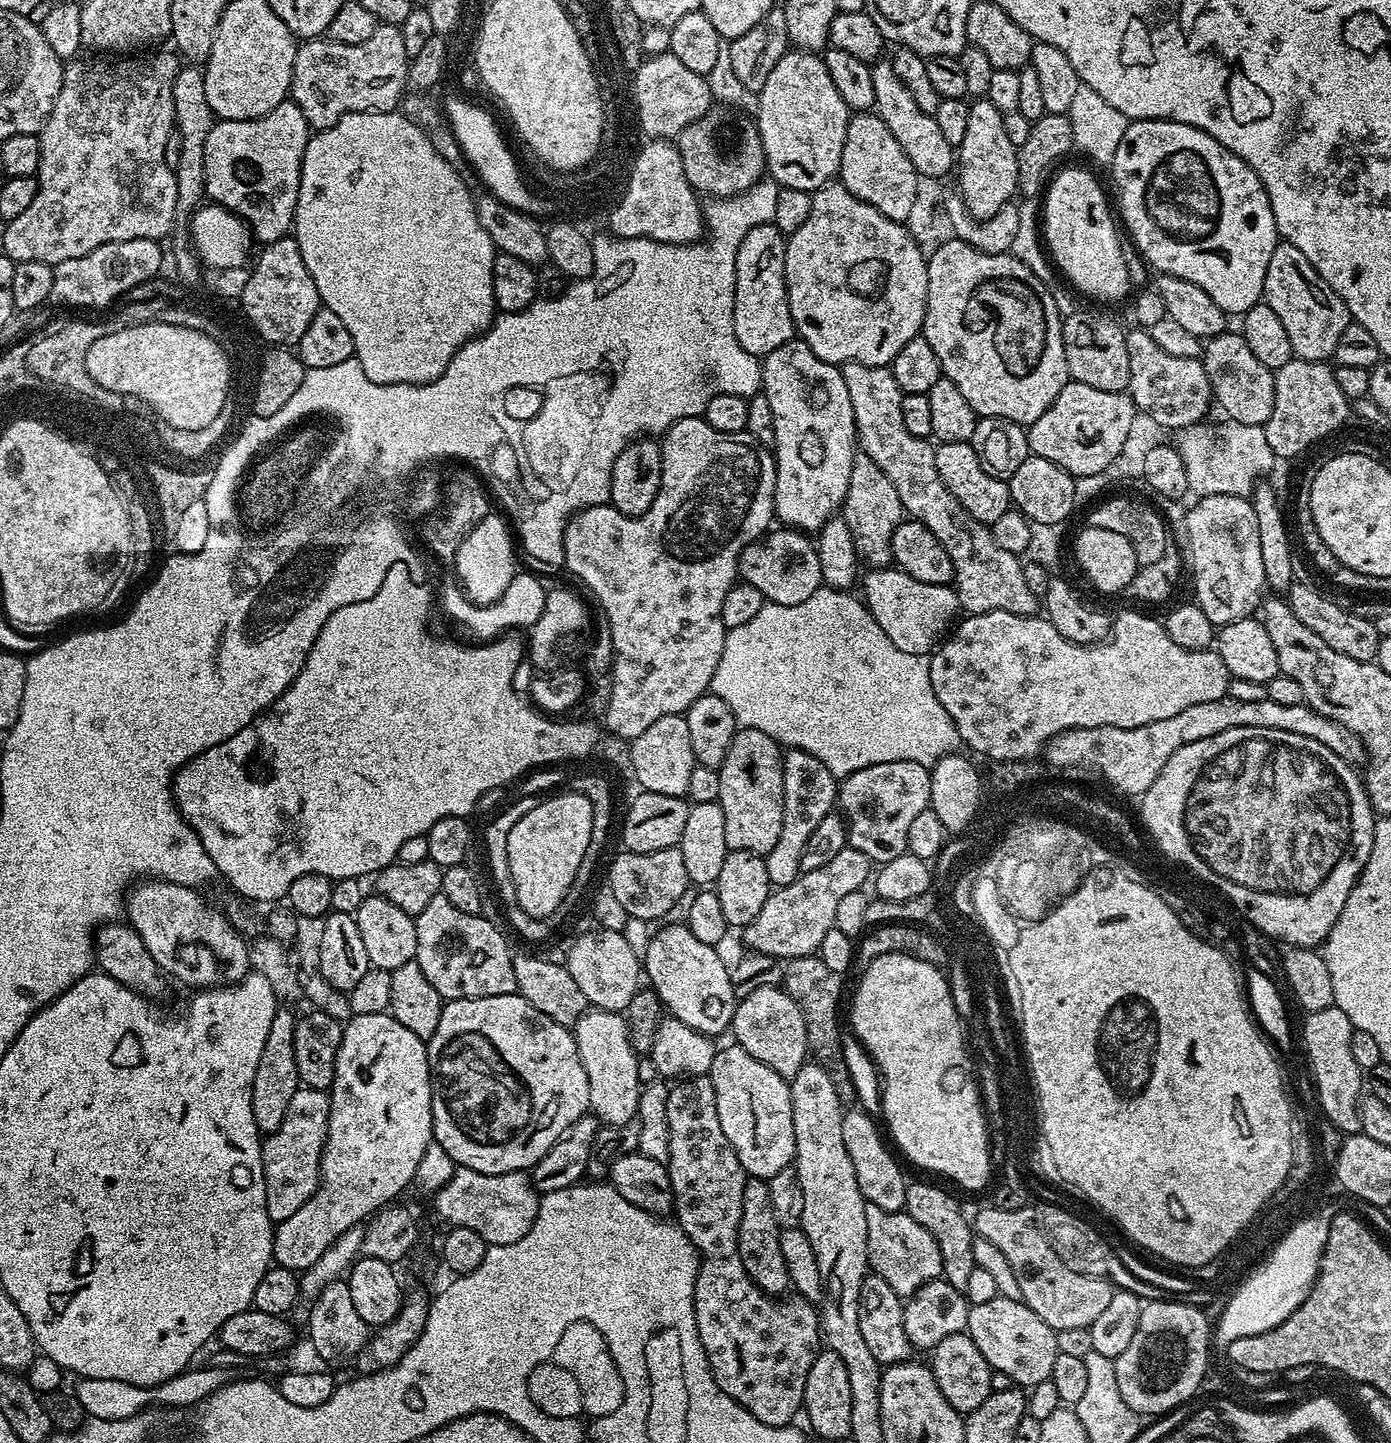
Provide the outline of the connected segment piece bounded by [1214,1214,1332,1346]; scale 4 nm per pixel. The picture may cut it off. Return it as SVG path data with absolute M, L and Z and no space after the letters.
M1313 1214L1299 1220L1283 1237L1281 1237L1280 1251L1276 1257L1270 1256L1264 1261L1267 1268L1259 1276L1249 1281L1248 1287L1237 1296L1234 1301L1227 1301L1224 1313L1220 1316L1220 1325L1215 1325L1214 1340L1220 1346L1227 1346L1234 1342L1234 1338L1242 1338L1250 1334L1262 1334L1271 1328L1277 1328L1293 1310L1308 1296L1316 1274L1320 1271L1320 1255L1324 1253L1324 1243L1328 1237L1328 1227L1332 1216Z

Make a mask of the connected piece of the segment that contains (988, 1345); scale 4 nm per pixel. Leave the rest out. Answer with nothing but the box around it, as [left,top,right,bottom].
[968,1294,1056,1390]

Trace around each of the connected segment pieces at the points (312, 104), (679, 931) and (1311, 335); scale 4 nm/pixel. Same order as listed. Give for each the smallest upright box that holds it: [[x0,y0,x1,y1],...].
[[290,23,409,130],[642,924,738,1038],[1263,243,1350,362]]

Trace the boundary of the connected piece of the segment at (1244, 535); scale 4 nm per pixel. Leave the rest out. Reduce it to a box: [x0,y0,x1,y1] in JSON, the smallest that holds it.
[1184,494,1266,626]

